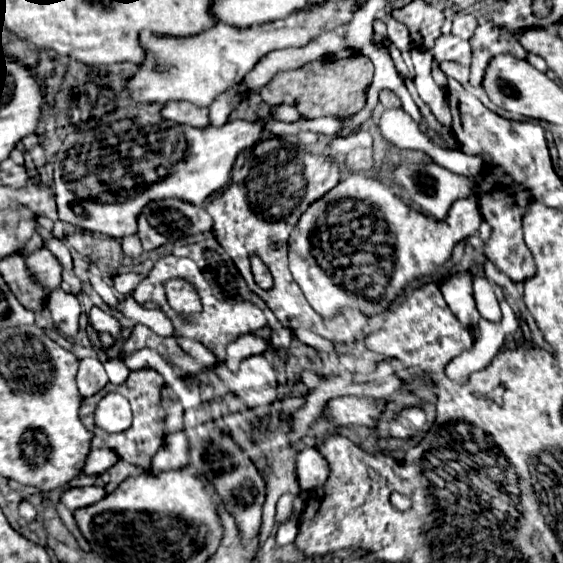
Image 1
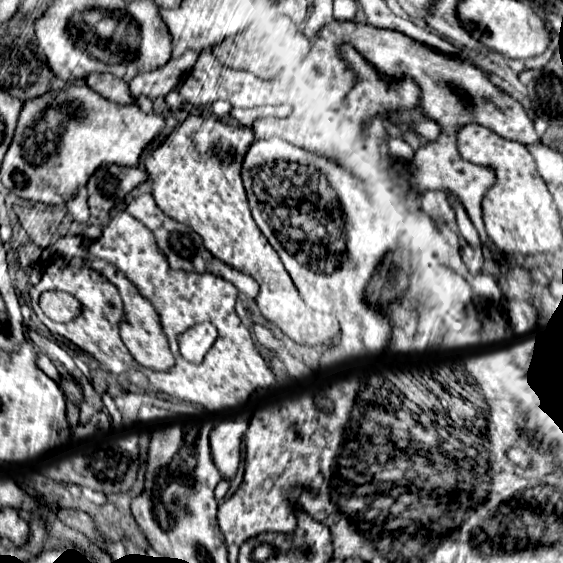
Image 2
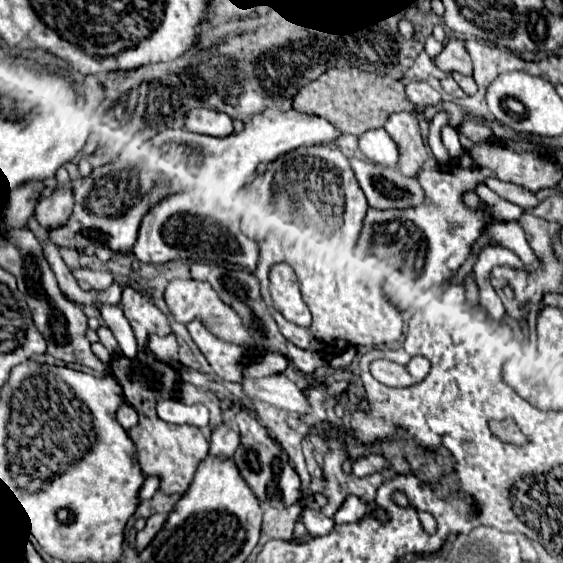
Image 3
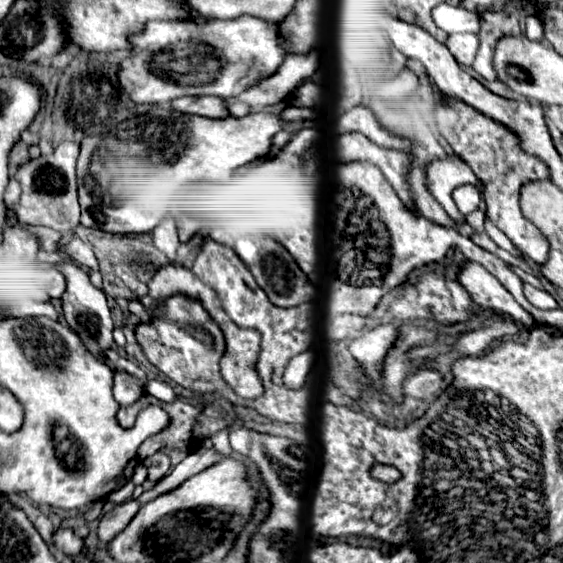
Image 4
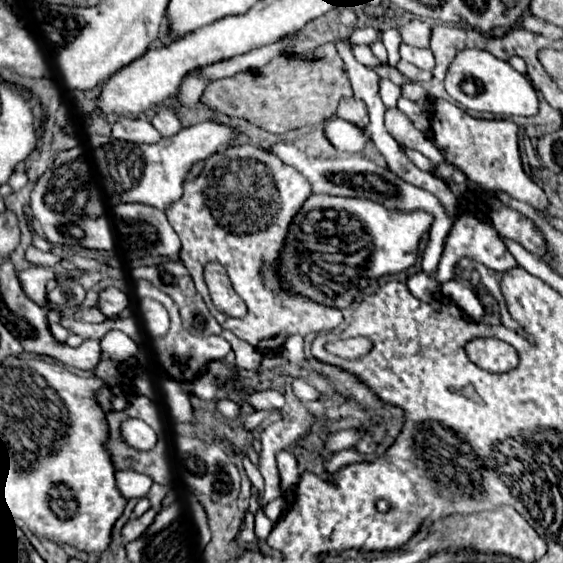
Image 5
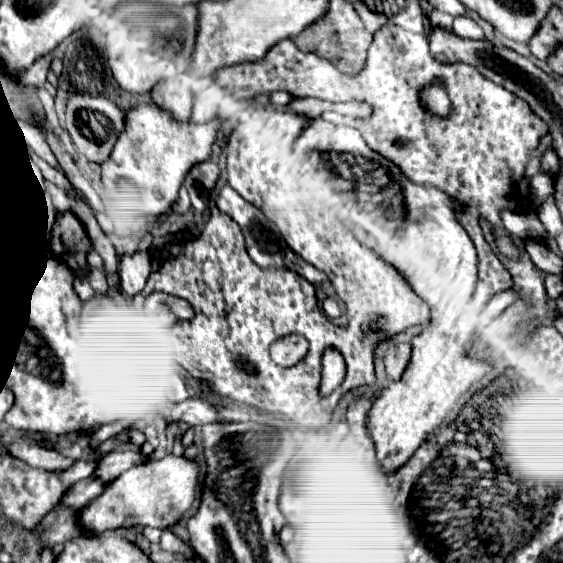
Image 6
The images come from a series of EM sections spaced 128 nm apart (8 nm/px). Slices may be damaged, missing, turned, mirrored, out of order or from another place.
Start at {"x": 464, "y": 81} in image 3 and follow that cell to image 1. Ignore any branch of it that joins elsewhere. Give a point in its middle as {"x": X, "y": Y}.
{"x": 445, "y": 47}

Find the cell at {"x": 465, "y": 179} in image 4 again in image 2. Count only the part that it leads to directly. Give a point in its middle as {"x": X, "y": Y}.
{"x": 429, "y": 129}

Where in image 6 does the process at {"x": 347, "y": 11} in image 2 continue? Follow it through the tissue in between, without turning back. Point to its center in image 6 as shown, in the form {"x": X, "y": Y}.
{"x": 467, "y": 27}

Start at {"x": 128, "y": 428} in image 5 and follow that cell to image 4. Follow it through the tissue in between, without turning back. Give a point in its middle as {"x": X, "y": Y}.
{"x": 80, "y": 392}

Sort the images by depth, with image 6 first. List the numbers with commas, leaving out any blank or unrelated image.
6, 2, 4, 1, 5, 3

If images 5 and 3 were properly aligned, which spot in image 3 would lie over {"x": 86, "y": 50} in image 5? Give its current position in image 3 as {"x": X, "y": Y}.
{"x": 160, "y": 34}

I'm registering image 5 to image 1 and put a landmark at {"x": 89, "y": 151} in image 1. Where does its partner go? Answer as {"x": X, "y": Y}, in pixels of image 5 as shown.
{"x": 75, "y": 166}

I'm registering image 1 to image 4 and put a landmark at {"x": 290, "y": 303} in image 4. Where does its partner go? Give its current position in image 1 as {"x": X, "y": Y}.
{"x": 234, "y": 296}

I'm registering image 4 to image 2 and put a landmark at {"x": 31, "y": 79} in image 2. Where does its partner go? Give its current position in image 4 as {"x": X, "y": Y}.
{"x": 100, "y": 117}

